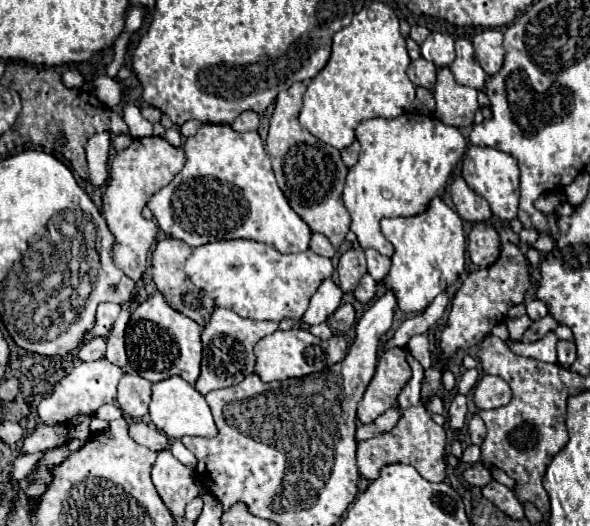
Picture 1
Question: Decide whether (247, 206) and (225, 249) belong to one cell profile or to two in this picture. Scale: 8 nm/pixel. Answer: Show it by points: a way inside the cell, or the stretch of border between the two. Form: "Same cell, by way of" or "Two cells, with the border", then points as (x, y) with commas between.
Two cells, with the border (193, 249), (220, 240), (237, 239), (261, 242), (262, 244), (272, 246), (280, 254), (305, 252), (309, 249)

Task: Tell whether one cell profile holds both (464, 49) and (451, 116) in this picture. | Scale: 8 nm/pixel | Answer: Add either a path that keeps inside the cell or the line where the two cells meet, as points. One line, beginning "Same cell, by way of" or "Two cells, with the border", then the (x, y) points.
Two cells, with the border (449, 67), (450, 72), (452, 72), (458, 84), (461, 84), (462, 86), (469, 86), (475, 88), (477, 91)

